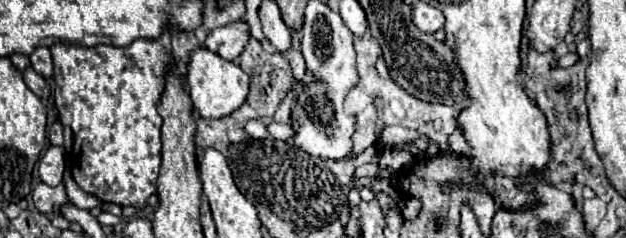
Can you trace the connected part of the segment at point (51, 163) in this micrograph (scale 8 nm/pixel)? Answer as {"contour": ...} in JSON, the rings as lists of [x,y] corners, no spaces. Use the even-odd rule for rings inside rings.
{"contour":[[[50,146],[38,166],[44,184],[60,184],[64,176],[64,150],[60,146]]]}

